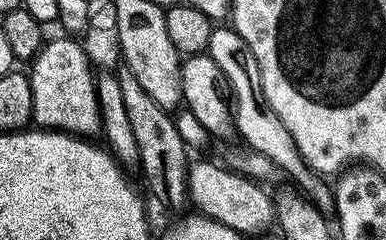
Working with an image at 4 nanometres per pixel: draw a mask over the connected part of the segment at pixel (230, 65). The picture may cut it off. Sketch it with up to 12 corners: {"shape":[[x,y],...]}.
{"shape":[[219,24],[206,53],[221,68],[234,131],[269,156],[316,208],[335,191],[305,164],[269,108],[253,48]]}

